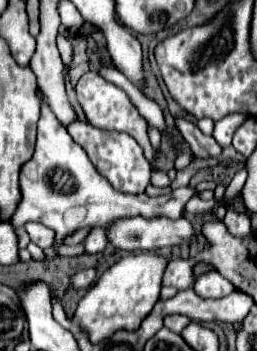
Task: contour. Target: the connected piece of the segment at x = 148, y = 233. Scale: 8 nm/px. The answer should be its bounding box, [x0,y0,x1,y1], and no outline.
[107,217,197,251]

